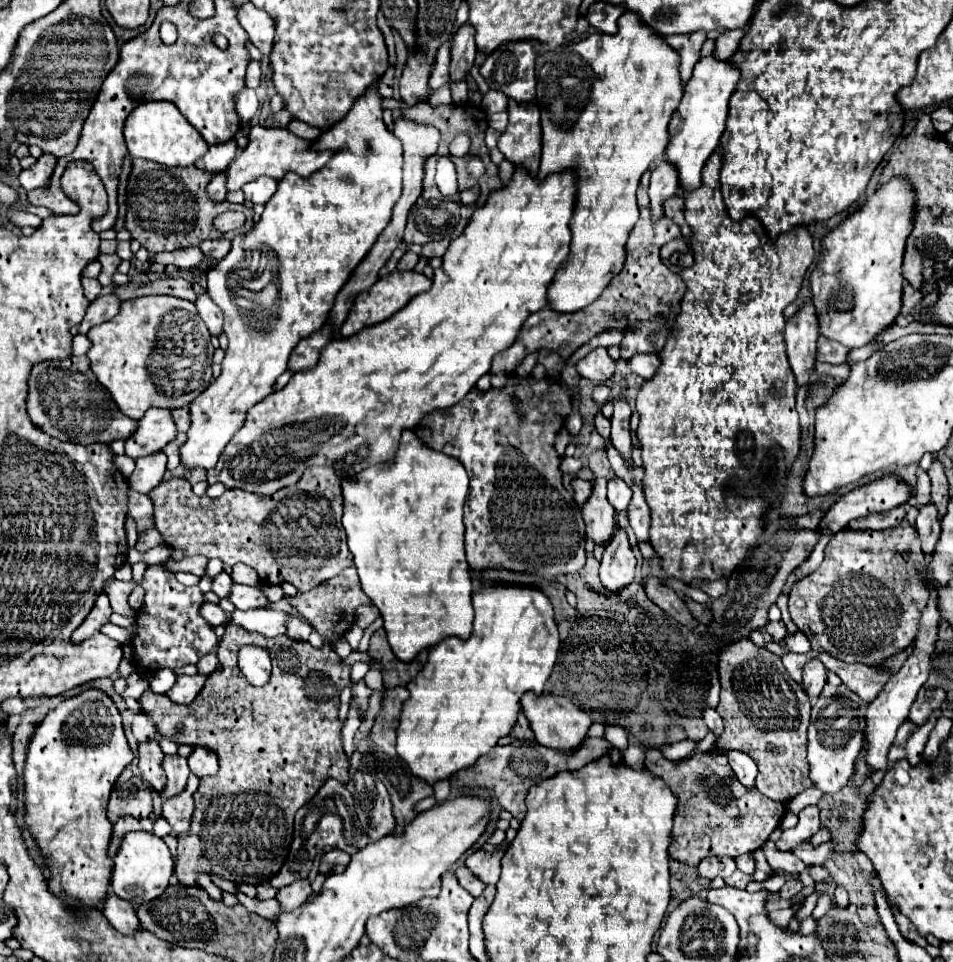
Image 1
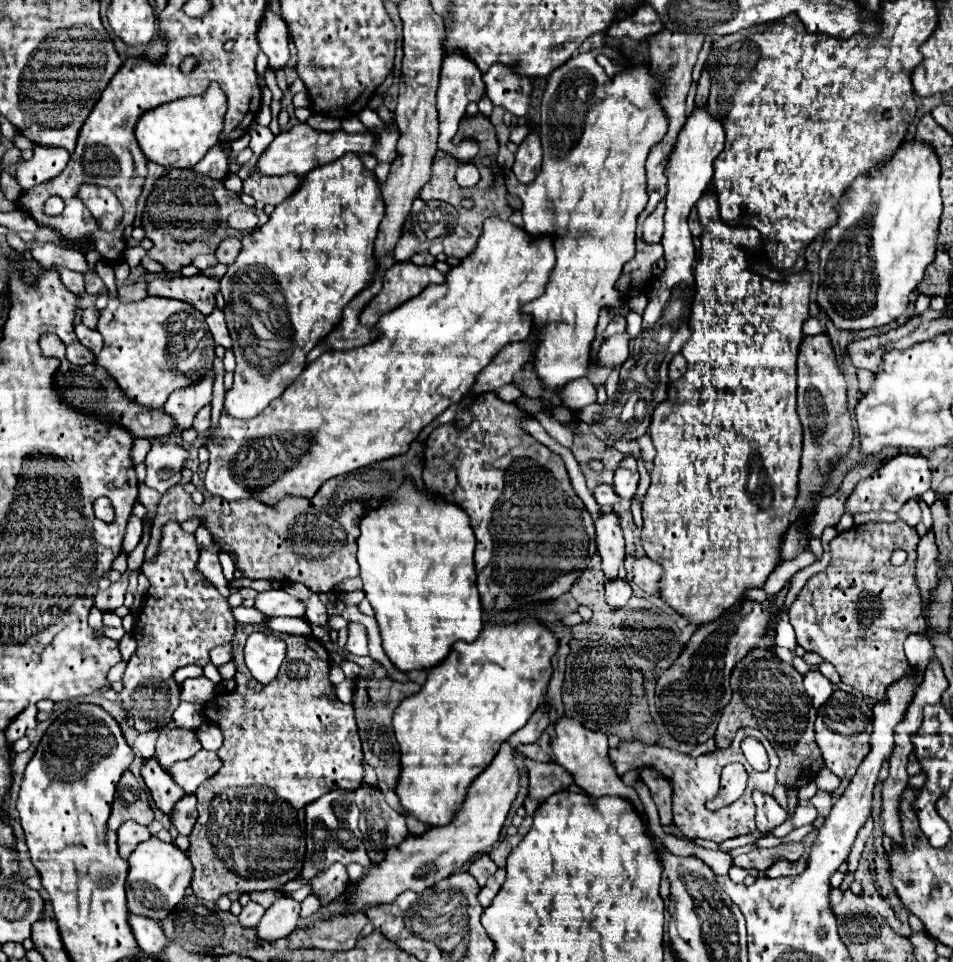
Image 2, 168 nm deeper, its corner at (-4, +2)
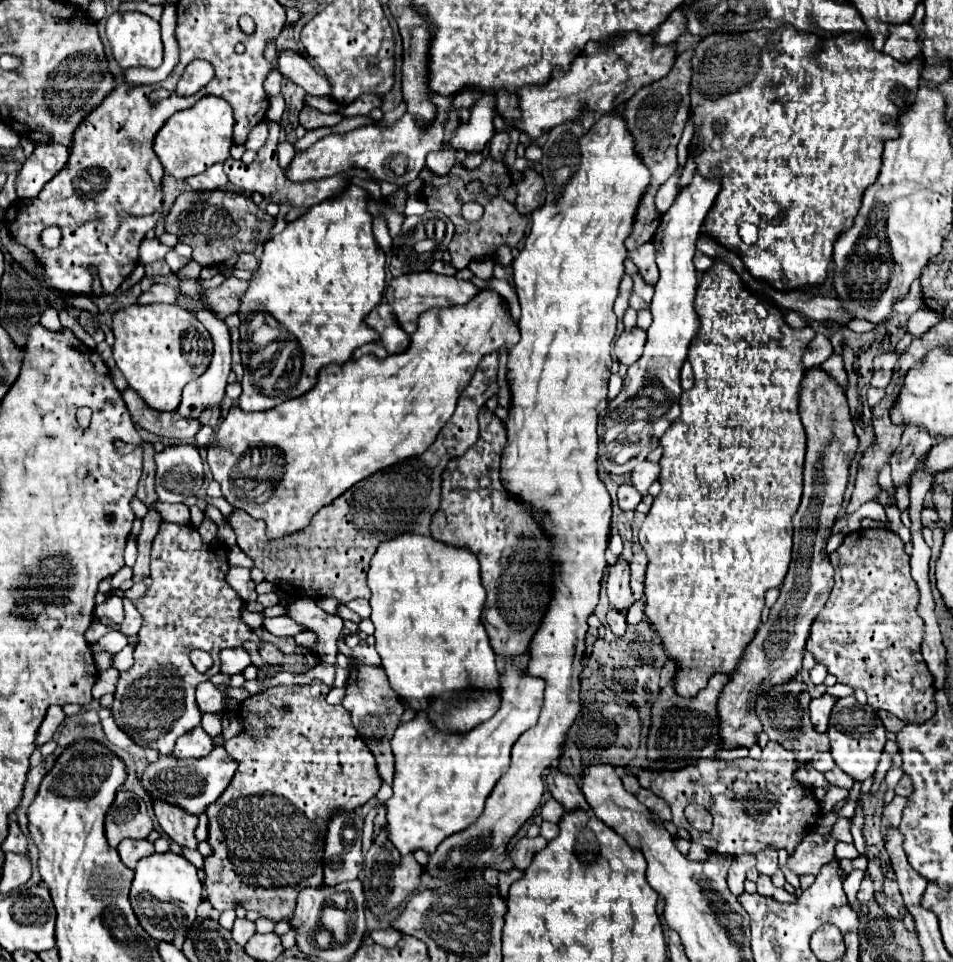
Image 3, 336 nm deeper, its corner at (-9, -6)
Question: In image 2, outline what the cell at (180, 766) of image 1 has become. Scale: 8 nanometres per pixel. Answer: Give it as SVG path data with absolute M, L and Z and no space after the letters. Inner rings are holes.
M176 726L162 732L158 736L158 744L156 744L158 762L162 766L172 766L178 760L192 758L198 750L202 750L202 744L200 744L196 732L186 730L186 728L176 728Z

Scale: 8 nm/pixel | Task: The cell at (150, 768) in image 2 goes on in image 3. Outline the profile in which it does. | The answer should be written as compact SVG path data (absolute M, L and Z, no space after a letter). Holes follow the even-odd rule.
M153 800L153 812L163 828L163 832L175 840L179 846L187 846L191 850L197 848L197 840L193 836L197 828L197 816L181 810L175 804L163 802L163 800Z

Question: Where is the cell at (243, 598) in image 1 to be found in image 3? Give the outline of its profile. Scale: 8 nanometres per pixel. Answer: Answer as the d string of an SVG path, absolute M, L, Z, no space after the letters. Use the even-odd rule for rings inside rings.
M307 596L297 598L293 604L289 604L289 606L287 606L287 616L293 618L297 624L301 624L301 626L305 626L305 628L317 632L317 636L319 636L317 652L319 652L320 659L329 662L329 664L335 664L335 668L337 668L335 686L337 686L337 688L339 688L339 686L345 686L345 682L347 682L347 672L341 670L341 668L337 666L337 660L335 660L335 656L337 656L337 646L335 646L335 644L337 644L337 638L341 636L341 630L343 630L343 618L341 618L341 616L335 616L335 614L323 612L323 610L315 604L315 600L313 600L313 598L307 598Z

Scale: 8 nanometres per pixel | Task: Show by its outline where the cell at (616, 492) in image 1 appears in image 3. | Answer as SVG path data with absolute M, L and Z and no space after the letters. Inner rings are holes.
M641 462L633 472L631 472L631 484L639 494L647 494L649 486L657 480L659 476L659 464L651 462Z

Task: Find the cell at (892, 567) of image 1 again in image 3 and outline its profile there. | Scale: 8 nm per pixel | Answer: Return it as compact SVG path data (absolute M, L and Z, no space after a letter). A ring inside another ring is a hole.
M861 528L845 536L843 544L831 554L831 566L835 568L835 586L821 614L811 624L805 650L815 656L815 662L823 664L841 684L867 694L867 704L891 712L905 722L925 722L935 714L933 700L933 676L929 676L927 664L921 654L921 642L925 636L925 622L917 614L919 590L911 576L909 556L903 550L899 534L885 528Z

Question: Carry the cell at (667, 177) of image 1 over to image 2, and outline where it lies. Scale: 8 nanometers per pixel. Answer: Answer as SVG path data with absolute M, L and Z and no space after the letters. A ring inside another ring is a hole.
M658 204L658 208L644 220L644 232L642 232L642 238L644 242L650 242L650 244L658 244L660 238L662 238L662 232L664 232L664 204Z

